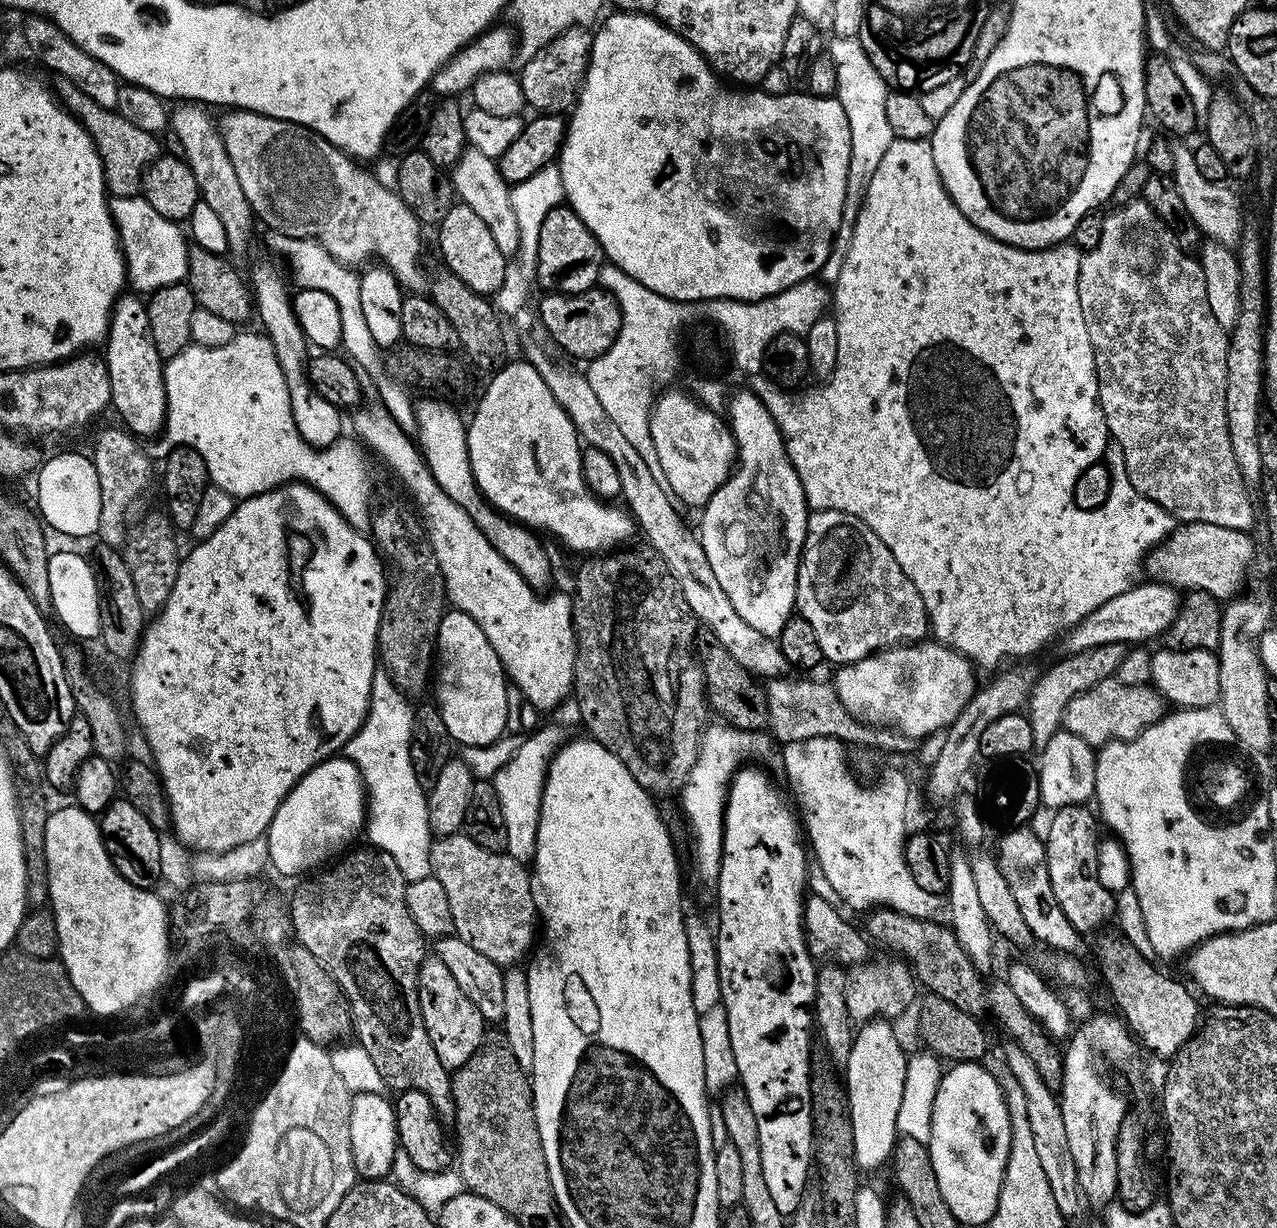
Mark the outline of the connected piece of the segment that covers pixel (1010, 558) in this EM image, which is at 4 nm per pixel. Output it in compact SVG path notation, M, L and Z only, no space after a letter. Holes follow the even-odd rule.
M893 139L890 150L886 150L885 156L882 157L882 163L878 165L878 171L874 174L874 178L870 181L870 186L866 190L866 198L858 210L858 218L854 226L854 238L850 238L850 251L846 253L846 262L842 265L842 274L838 274L834 285L834 319L838 326L838 362L834 366L832 375L827 377L825 384L828 385L825 388L818 389L817 392L806 393L801 398L800 405L797 408L788 408L786 397L772 396L774 385L767 376L763 374L757 375L753 379L757 380L750 384L751 391L755 392L756 397L766 406L766 410L770 410L770 414L782 434L786 454L802 482L802 490L809 509L817 512L838 510L866 522L866 526L870 526L870 530L874 530L874 534L878 534L878 538L882 538L882 542L886 542L890 554L894 554L894 558L898 558L898 566L902 566L906 578L910 578L910 582L914 582L914 586L918 586L918 590L922 594L922 602L926 606L931 635L939 643L945 644L947 648L953 648L955 652L962 653L966 659L972 661L973 665L980 670L992 667L992 669L995 669L1013 658L1032 658L1028 656L1034 655L1039 648L1050 643L1056 635L1057 639L1078 622L1082 622L1082 618L1086 618L1094 610L1098 610L1098 606L1102 606L1102 602L1110 602L1110 598L1130 590L1137 583L1138 577L1136 575L1141 575L1142 565L1148 553L1157 544L1163 542L1174 527L1172 513L1158 506L1152 499L1139 494L1138 490L1135 490L1130 482L1129 474L1126 472L1125 454L1122 451L1122 446L1116 440L1110 440L1106 418L1102 414L1102 406L1098 398L1098 378L1096 377L1094 350L1090 346L1090 334L1086 334L1086 318L1082 318L1082 302L1078 302L1078 274L1080 273L1081 255L1080 248L1072 242L1033 250L1030 248L1015 248L1009 244L998 242L992 236L987 236L982 230L978 230L978 226L974 226L970 222L970 218L966 218L966 214L962 214L962 210L958 210L958 206L952 201L952 197L948 195L946 186L938 174L938 166L934 162L931 143L928 140ZM1101 457L1108 467L1108 474L1111 478L1110 494L1107 495L1106 502L1103 503L1102 507L1079 508L1074 498L1074 486L1078 482L1082 470L1086 470L1086 466L1097 463Z

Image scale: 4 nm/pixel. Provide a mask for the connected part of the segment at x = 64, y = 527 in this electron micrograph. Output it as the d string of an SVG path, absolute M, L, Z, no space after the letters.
M60 452L57 456L52 456L48 461L39 465L36 476L36 504L40 507L39 515L43 523L49 529L57 528L60 532L72 536L75 532L100 531L100 515L102 514L102 490L98 490L98 470L94 470L91 455L80 452Z

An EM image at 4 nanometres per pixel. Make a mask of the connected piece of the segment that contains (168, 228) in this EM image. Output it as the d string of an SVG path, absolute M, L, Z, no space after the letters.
M143 195L115 197L111 201L110 207L112 221L116 223L116 233L120 236L120 247L124 250L124 265L128 267L127 283L131 287L133 284L137 288L133 288L137 293L151 294L162 286L187 281L190 244L186 239L185 229L177 221L162 218L162 214L158 214L158 210L154 210L154 206L150 206L150 202L146 202Z

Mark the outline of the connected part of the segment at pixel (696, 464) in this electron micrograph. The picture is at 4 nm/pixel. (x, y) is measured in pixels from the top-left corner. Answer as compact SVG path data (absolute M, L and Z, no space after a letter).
M687 391L663 392L655 397L650 418L651 437L662 462L663 483L681 505L703 506L732 475L738 460L736 439L719 411L707 408Z

